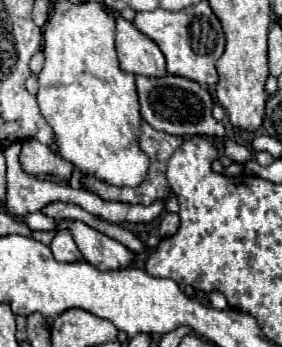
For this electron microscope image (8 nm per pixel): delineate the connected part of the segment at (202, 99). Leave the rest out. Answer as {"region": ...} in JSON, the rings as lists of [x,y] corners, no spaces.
{"region":[[[135,76],[137,92],[139,92],[139,104],[141,104],[141,116],[143,120],[153,126],[155,130],[175,134],[175,136],[219,136],[225,144],[225,156],[229,156],[233,162],[245,164],[251,160],[251,152],[243,148],[241,144],[233,142],[225,134],[223,122],[215,120],[213,110],[213,98],[211,94],[197,82],[181,78],[181,76],[161,76],[161,78],[147,78],[147,76]]]}

